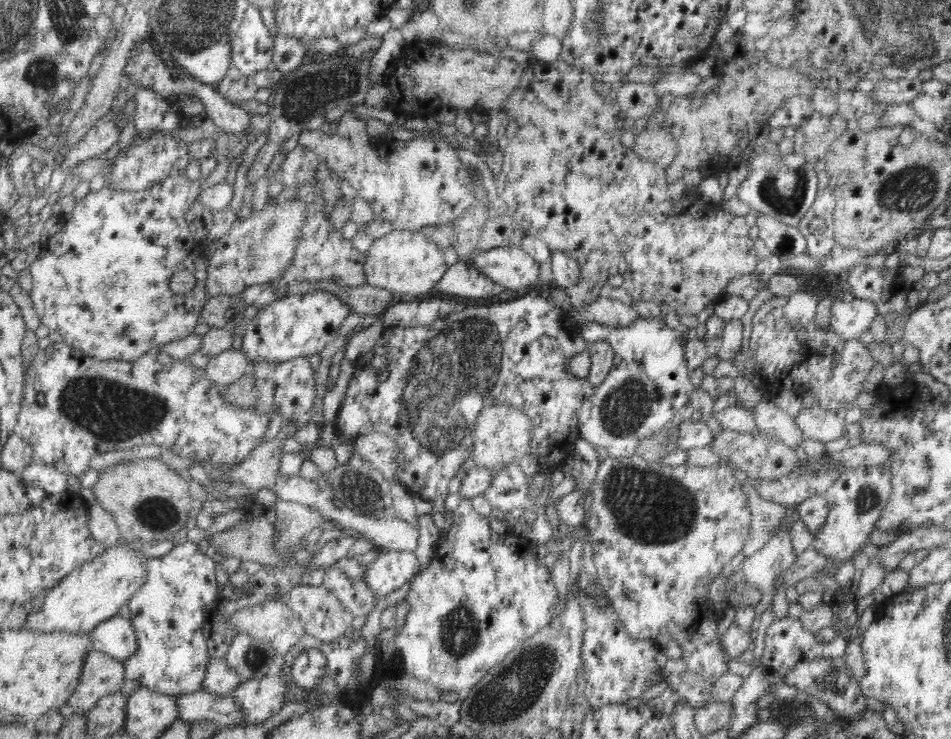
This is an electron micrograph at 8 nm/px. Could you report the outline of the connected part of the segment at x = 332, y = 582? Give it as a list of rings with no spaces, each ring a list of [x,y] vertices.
[[[338,568],[327,569],[322,586],[328,589],[353,617],[367,617],[374,607],[366,591]]]

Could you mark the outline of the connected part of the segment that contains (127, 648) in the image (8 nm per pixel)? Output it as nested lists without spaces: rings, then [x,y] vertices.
[[[121,614],[100,622],[89,634],[92,646],[96,650],[102,651],[120,662],[128,660],[138,648],[134,625],[130,619],[124,618]]]

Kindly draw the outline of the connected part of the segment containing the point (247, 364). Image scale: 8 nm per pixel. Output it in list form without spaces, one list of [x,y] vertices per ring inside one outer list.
[[[238,345],[221,352],[207,364],[206,373],[214,384],[229,384],[237,381],[251,369],[251,361]]]

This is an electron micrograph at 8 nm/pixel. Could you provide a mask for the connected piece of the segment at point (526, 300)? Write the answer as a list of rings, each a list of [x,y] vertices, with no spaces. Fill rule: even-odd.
[[[547,276],[550,280],[550,286],[544,286],[544,292],[530,292],[526,293],[522,298],[514,300],[514,302],[504,302],[504,304],[496,304],[496,306],[476,306],[476,308],[454,308],[450,313],[442,319],[442,326],[440,322],[436,321],[436,326],[417,326],[417,327],[402,327],[394,326],[388,328],[386,332],[382,332],[377,343],[370,348],[366,354],[363,354],[356,360],[355,371],[349,380],[349,385],[346,390],[346,395],[343,397],[342,405],[338,410],[338,416],[335,420],[335,434],[343,436],[347,441],[356,441],[358,436],[370,434],[372,432],[382,432],[390,435],[394,441],[399,442],[401,447],[400,462],[397,469],[396,480],[402,485],[406,486],[413,494],[415,494],[424,507],[430,511],[434,524],[439,529],[440,537],[446,536],[446,532],[451,530],[453,513],[446,513],[444,509],[444,500],[446,500],[448,493],[448,485],[450,480],[456,477],[458,472],[461,472],[461,466],[465,464],[467,458],[470,456],[473,448],[473,439],[470,433],[475,425],[475,420],[479,416],[479,412],[484,406],[510,404],[516,407],[519,411],[526,414],[534,424],[533,440],[530,444],[529,451],[538,459],[538,465],[544,468],[543,471],[553,471],[562,468],[568,462],[568,456],[575,451],[577,440],[581,437],[577,429],[577,418],[579,410],[584,404],[584,401],[593,396],[594,391],[600,383],[606,378],[607,374],[613,368],[613,360],[615,358],[614,345],[611,341],[595,341],[586,342],[582,339],[580,332],[581,326],[576,323],[576,320],[568,313],[563,312],[560,307],[556,305],[554,294],[562,294],[560,292],[561,286],[555,284],[554,279]],[[428,331],[428,340],[416,340],[422,338],[422,332]]]

